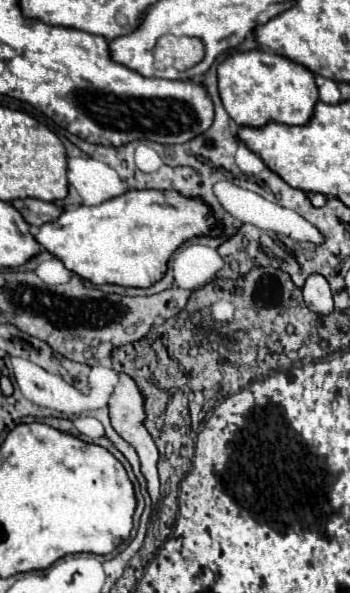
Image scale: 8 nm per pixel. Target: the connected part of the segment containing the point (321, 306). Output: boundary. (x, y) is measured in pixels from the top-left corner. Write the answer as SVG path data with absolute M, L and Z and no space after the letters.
M311 275L305 281L303 299L305 299L305 305L321 317L325 317L333 311L333 293L329 289L327 279L321 275Z

